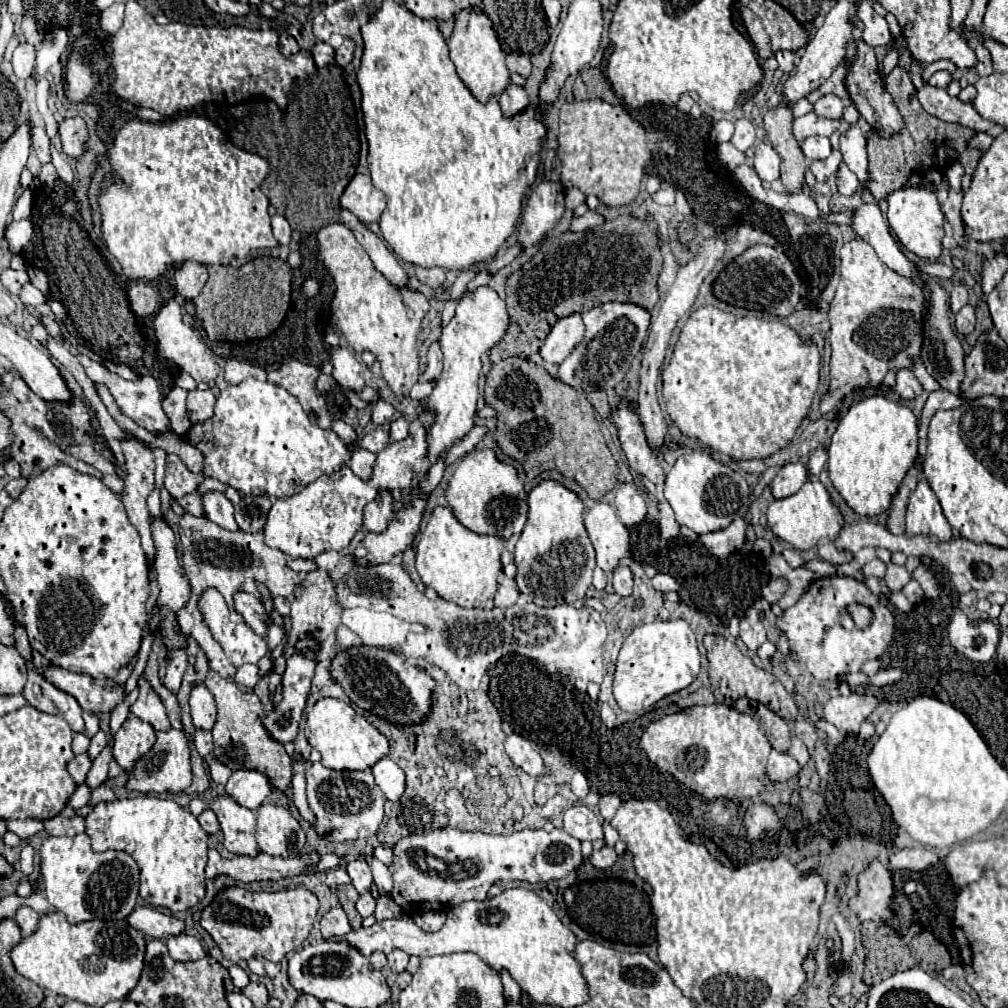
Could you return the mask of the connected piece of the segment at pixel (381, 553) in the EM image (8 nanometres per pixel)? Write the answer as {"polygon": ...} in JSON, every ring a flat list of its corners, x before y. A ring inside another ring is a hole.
{"polygon":[[413,492,409,506,395,514,393,522,387,526,387,530,383,534,365,536,367,556,359,558,357,564,367,566,367,564,391,562,395,558,395,554,401,554,413,542,415,532,419,530,425,504,427,502,419,498,419,492]]}

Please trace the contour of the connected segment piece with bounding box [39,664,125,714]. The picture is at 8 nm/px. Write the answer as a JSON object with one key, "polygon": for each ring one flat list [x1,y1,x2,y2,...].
{"polygon":[[53,664,39,670,47,682,71,694,83,710,93,714,111,712,125,698,123,688,117,686,113,680,95,680,85,674,61,670,59,666,53,666]]}

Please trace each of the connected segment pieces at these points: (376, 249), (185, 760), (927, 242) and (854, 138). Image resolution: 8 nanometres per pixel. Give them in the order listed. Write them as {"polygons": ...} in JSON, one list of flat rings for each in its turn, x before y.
{"polygons":[[[341,208,341,222,355,234,357,242,365,248,365,252,369,254,373,266,377,272,381,272,391,286,395,286,397,290,403,290,409,286,409,278,405,274,405,270,401,268,401,264,397,262,395,254,383,244,381,238,377,238,371,230,367,230,351,212]],[[167,730,157,732,157,742,151,748,151,754,145,754,133,768,133,774,129,776,129,788,139,792,169,792,177,794,183,792,191,784,191,764,189,764,189,746,183,730]],[[899,188,887,196,889,226,895,232,897,240,913,254,935,262,941,254,941,238,944,237,944,213,935,198,935,192,927,188]],[[851,126,841,134,841,154,847,168,859,178,861,186,867,190,869,168,867,168,867,140,863,138,859,126]]]}

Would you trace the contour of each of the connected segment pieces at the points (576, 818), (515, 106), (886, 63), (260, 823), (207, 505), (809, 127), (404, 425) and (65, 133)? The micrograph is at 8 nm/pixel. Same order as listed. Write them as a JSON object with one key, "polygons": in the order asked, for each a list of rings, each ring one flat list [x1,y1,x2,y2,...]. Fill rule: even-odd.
{"polygons":[[[585,804,567,808,563,812,563,824,565,824,565,832,577,840,593,842,597,838,603,838,603,828,601,828,599,818]],[[509,86,501,98,499,98,499,104,501,104,501,110,507,118,513,118,517,114,521,114,527,106,529,106,529,98,525,94,525,90,521,86]],[[892,50,890,51,886,57,879,58,879,64,883,62,882,69,880,70,880,73,882,76,887,76,890,74,890,72,897,66,898,64,898,51]],[[263,804,257,810,257,844,265,854,289,858,305,846,305,832,287,808]],[[205,492,201,494,205,518,215,522,217,526,225,530,239,530,235,518,233,518,233,504,223,492]],[[813,112,795,118,793,122,793,134,797,140,805,140,809,136,831,136,837,128,839,128,841,120,833,120,833,118,821,118]],[[395,418,391,422,391,428,389,428,389,434,391,434,391,440,403,440,407,434,409,434,409,422,405,418]],[[67,118,61,122,61,126,58,127,58,134,60,136,63,152,67,156,81,156,83,154,83,146,85,146,85,140,87,140,87,128,85,128,85,122,83,118],[73,120,73,122,69,122],[79,134,85,134,85,136,79,136]]]}

